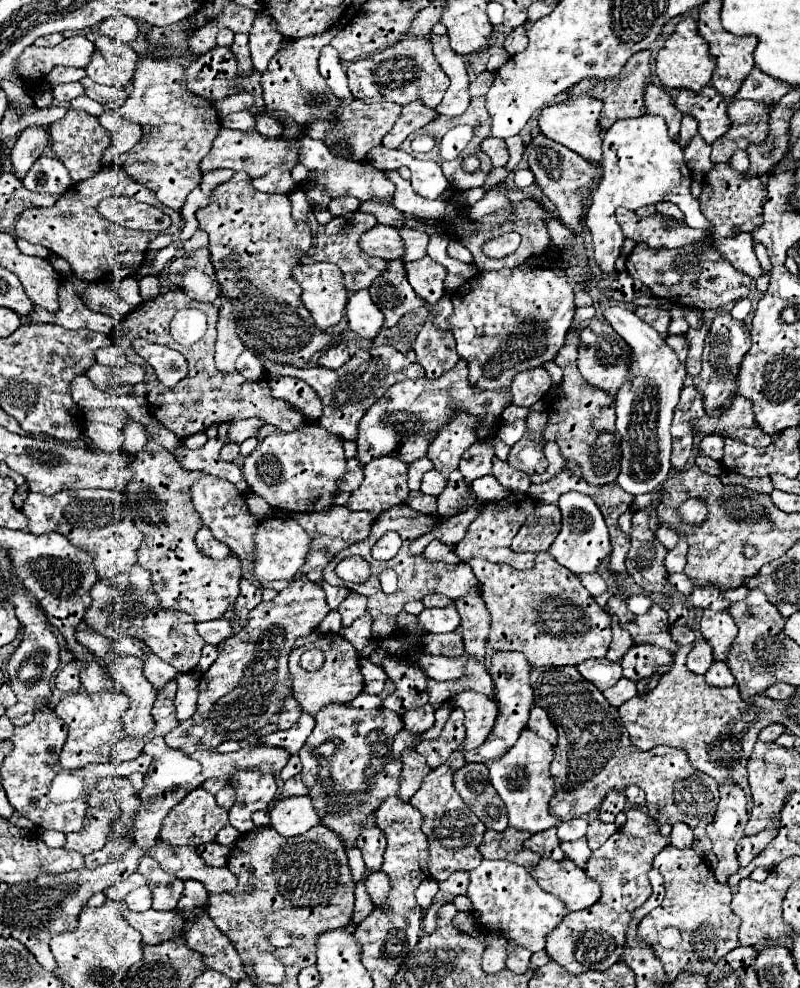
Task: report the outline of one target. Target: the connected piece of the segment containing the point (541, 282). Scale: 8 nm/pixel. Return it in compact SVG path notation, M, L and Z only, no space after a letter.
M577 236L571 242L571 248L565 258L557 264L557 268L535 268L535 266L517 266L513 270L503 268L495 272L481 272L467 280L461 288L457 288L451 296L453 302L453 316L451 332L455 334L457 354L469 362L469 380L473 386L481 390L501 390L509 388L511 380L517 372L543 366L545 362L553 360L563 346L565 334L571 326L575 314L573 302L573 286L583 284L591 278L587 268L587 254L583 246L583 238Z

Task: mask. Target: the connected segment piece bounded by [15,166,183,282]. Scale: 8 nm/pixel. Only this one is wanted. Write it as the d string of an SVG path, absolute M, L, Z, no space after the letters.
M103 166L93 177L73 184L53 206L49 206L49 208L35 208L33 206L33 208L23 210L17 218L17 224L15 224L17 238L23 238L23 240L33 242L33 244L47 246L51 252L65 258L71 264L73 272L83 280L91 280L91 282L121 280L121 278L125 278L125 270L129 268L131 254L145 254L149 242L159 234L159 232L129 230L129 228L123 228L119 224L99 216L95 206L105 196L121 196L121 194L133 196L139 202L153 204L153 206L161 208L163 212L167 212L173 220L173 224L169 228L169 234L175 234L175 232L181 230L183 216L181 216L179 210L161 206L161 202L157 202L155 194L149 188L133 182L121 168Z

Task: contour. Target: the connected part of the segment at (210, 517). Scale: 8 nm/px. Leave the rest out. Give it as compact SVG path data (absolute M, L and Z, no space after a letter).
M201 476L191 488L189 488L191 500L195 510L199 512L201 520L205 526L211 528L213 536L221 542L225 542L231 552L239 558L249 558L253 560L253 534L257 528L257 518L253 514L249 514L247 504L245 504L245 496L229 482L217 476Z

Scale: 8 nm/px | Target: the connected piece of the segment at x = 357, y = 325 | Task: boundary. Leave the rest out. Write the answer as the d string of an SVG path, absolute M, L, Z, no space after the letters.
M359 290L359 292L349 294L345 316L347 316L349 328L359 338L365 338L365 340L373 340L379 328L383 326L381 310L377 310L377 306L371 302L369 290Z

